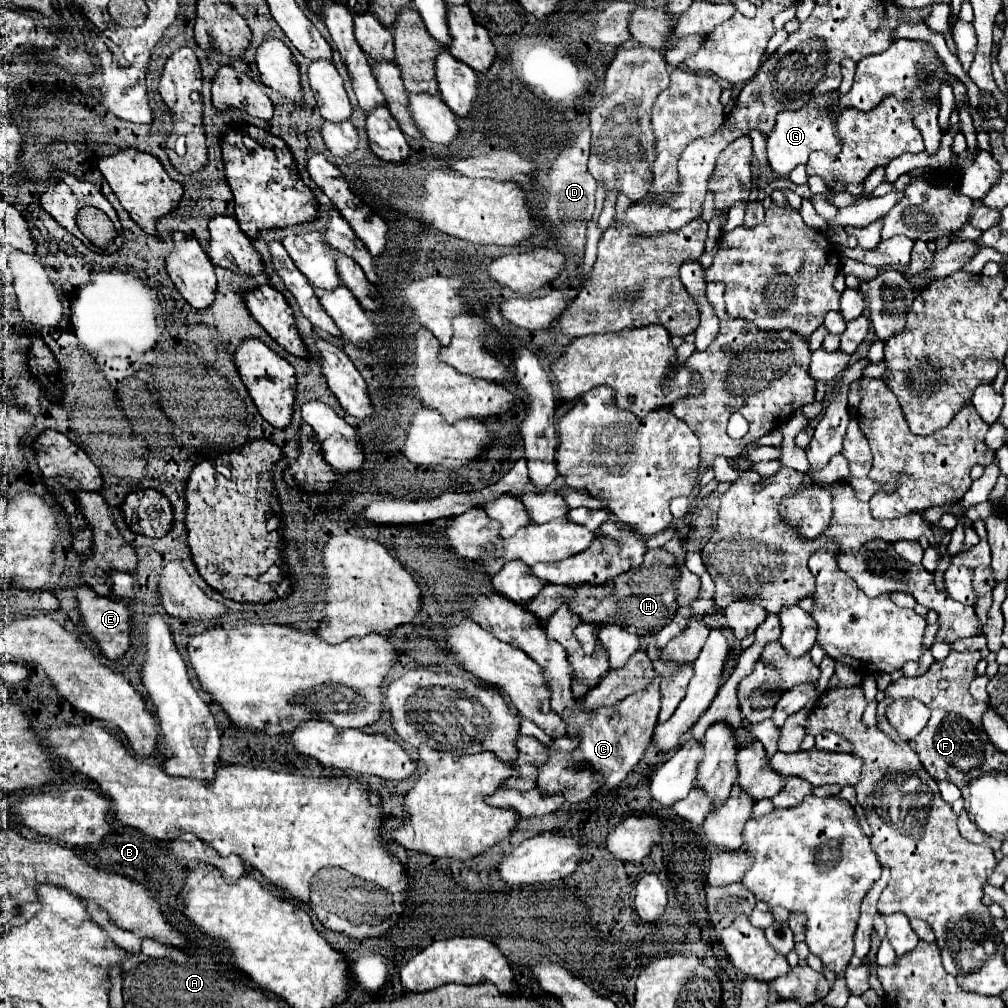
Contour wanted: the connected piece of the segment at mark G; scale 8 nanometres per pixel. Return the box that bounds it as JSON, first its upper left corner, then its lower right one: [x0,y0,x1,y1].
[767,92,841,176]

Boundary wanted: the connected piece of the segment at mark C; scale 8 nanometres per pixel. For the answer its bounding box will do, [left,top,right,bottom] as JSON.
[471,596,661,792]

